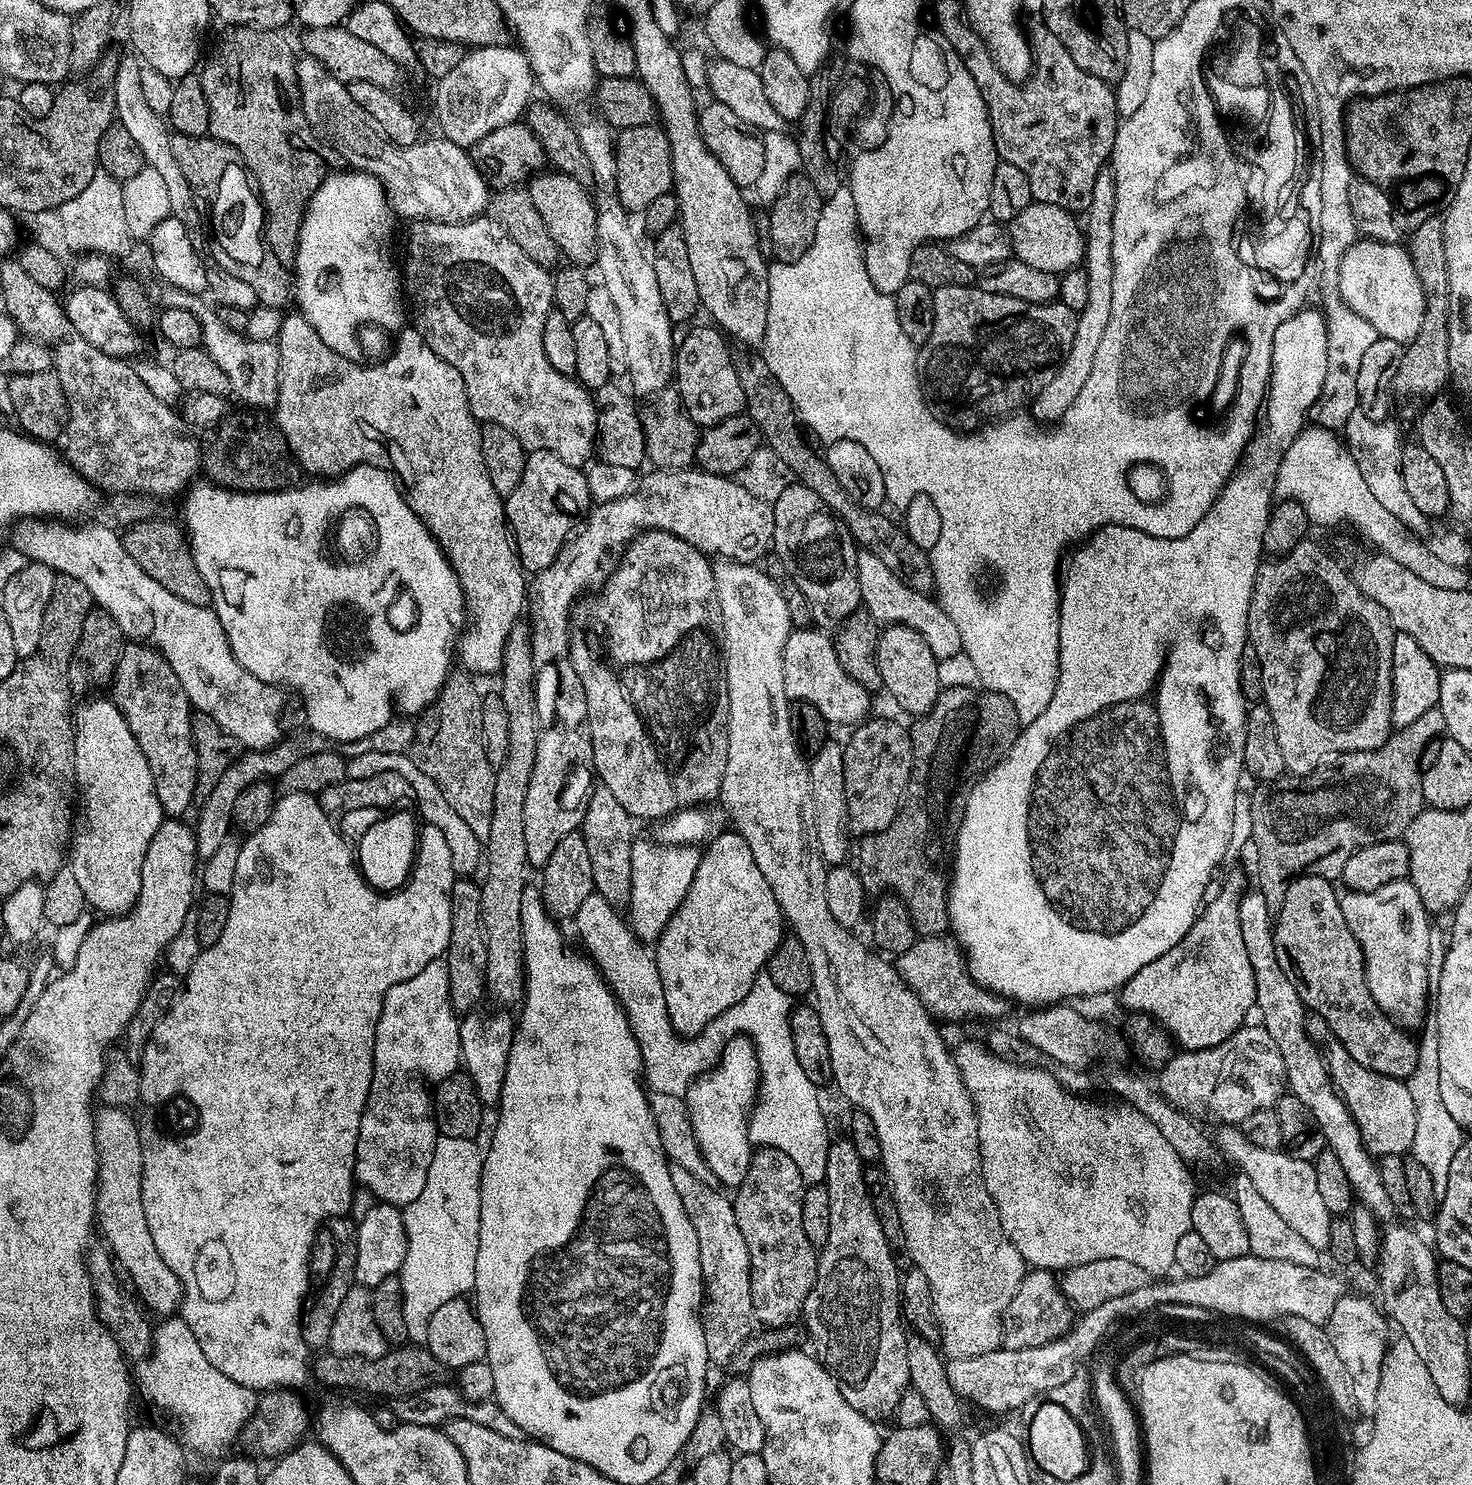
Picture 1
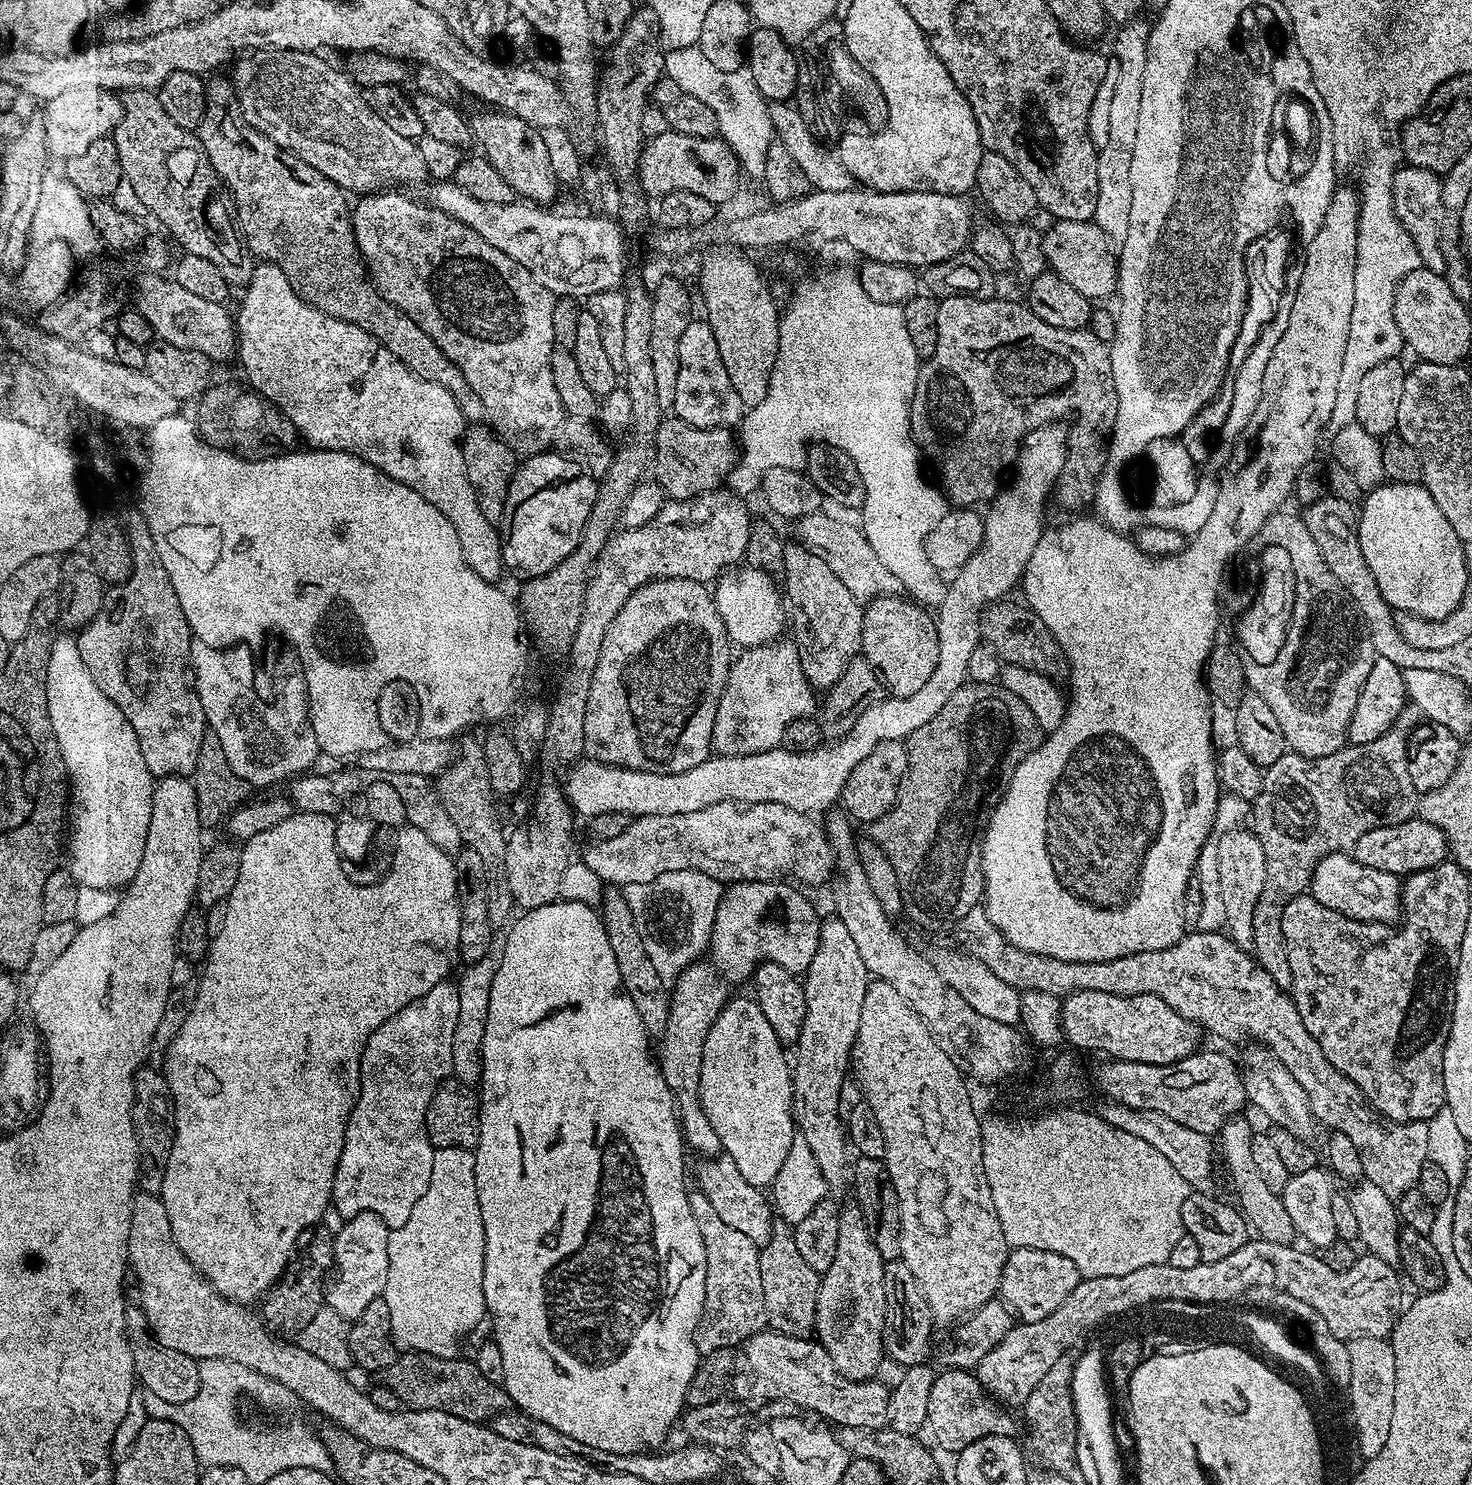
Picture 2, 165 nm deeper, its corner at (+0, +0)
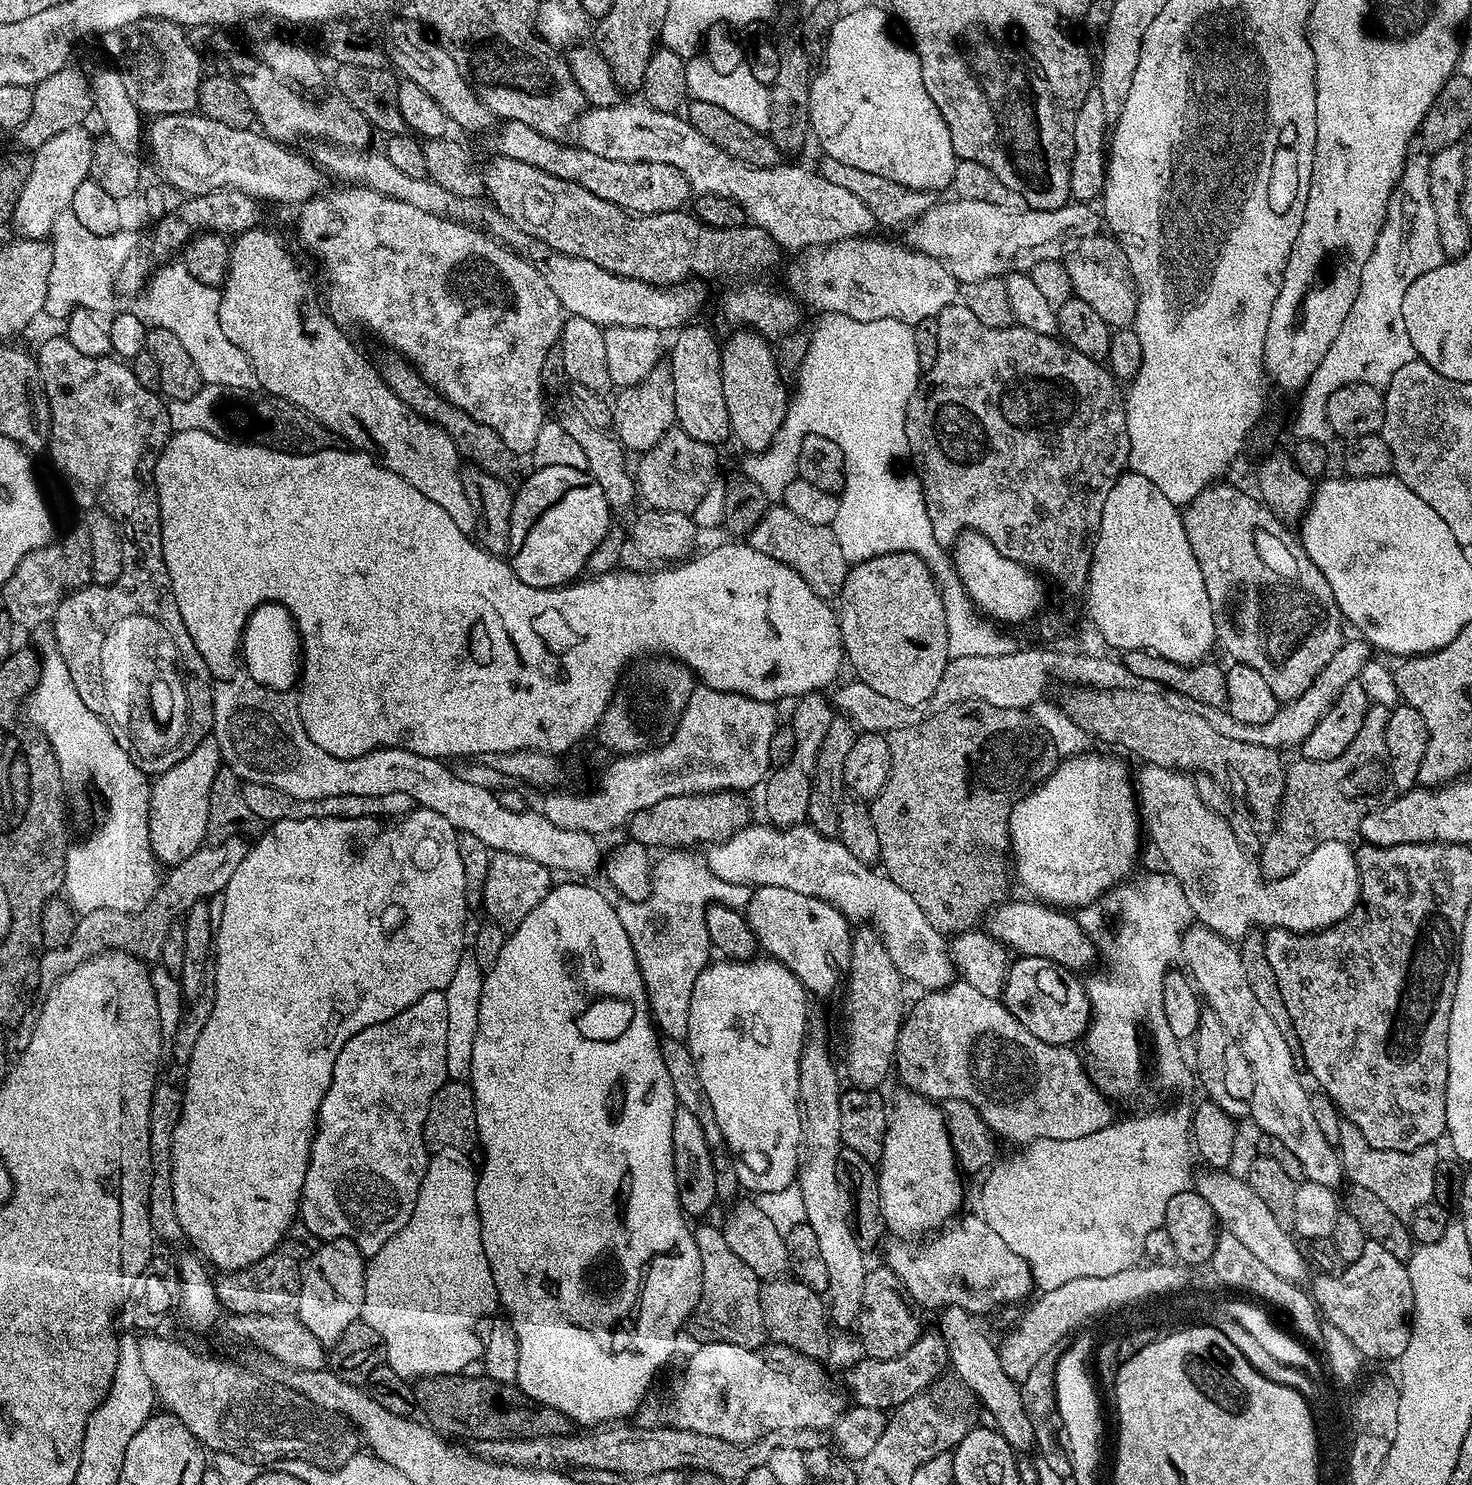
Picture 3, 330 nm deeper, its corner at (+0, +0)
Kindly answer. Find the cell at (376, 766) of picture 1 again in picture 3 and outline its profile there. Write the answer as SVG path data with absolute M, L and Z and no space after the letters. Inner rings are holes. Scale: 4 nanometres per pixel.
M244 784L244 797L246 806L258 814L261 822L275 822L277 820L305 820L306 818L399 818L407 816L414 807L410 794L382 794L381 796L363 796L362 794L350 794L338 798L322 798L321 800L303 800L294 798L274 786L265 784Z

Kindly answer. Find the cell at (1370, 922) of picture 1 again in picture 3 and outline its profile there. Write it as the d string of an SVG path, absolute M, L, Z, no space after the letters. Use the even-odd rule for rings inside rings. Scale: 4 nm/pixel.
M1145 763L1143 767L1134 776L1143 827L1147 835L1148 832L1152 835L1149 836L1151 843L1162 850L1162 858L1166 858L1166 869L1183 892L1183 903L1187 911L1192 911L1203 927L1214 930L1226 940L1236 942L1249 935L1255 929L1252 928L1255 924L1261 924L1264 930L1284 928L1287 932L1307 934L1329 928L1352 913L1352 907L1359 901L1362 891L1362 875L1356 865L1356 856L1348 849L1349 845L1345 841L1322 842L1296 869L1286 874L1286 878L1265 880L1260 875L1259 863L1244 853L1231 826L1214 809L1208 808L1207 802L1200 797L1195 782L1188 777L1191 775L1163 764Z

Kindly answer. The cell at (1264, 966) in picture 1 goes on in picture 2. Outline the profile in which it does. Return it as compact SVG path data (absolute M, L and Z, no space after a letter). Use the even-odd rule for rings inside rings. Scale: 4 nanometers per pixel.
M1241 828L1230 833L1220 834L1216 844L1214 873L1220 885L1220 895L1225 905L1225 929L1232 941L1244 951L1253 946L1254 906L1265 888L1266 858L1262 844L1250 830Z

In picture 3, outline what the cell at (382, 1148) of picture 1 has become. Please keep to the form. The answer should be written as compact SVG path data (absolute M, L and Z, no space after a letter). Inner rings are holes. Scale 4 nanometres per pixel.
M431 992L422 998L418 998L418 1002L414 1002L414 1006L394 1014L394 1018L390 1018L386 1022L366 1026L366 1030L354 1034L354 1038L350 1038L346 1042L346 1046L342 1046L342 1050L336 1059L336 1072L332 1075L332 1085L328 1087L328 1093L323 1104L320 1105L320 1113L316 1119L316 1132L312 1136L310 1162L304 1179L304 1194L300 1197L298 1220L305 1224L313 1238L320 1242L352 1240L358 1246L361 1254L370 1258L374 1254L378 1254L378 1250L382 1250L382 1246L386 1246L386 1242L390 1242L390 1238L398 1230L402 1230L406 1226L406 1222L410 1222L410 1218L416 1209L424 1175L428 1169L428 1157L430 1155L430 1148L424 1142L424 1123L431 1108L431 1100L438 1094L439 1088L448 1081L448 1071L446 1070L446 998L443 992Z

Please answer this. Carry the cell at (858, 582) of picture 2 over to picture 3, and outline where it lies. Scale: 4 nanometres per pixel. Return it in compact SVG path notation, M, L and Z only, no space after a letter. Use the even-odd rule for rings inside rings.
M772 506L754 526L754 530L748 533L746 542L754 550L790 566L790 570L798 573L806 582L806 586L810 586L810 590L814 590L814 594L818 594L821 598L839 597L840 588L844 584L850 564L849 561L845 560L842 550L838 550L838 538L834 538L831 527L810 526L810 522L802 522L802 518L790 514L790 510L786 510L782 506Z

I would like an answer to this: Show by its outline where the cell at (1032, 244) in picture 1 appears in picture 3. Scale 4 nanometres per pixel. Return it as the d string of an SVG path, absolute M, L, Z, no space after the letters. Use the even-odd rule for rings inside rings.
M1097 234L1081 236L1073 248L1076 249L1072 253L1067 253L1066 267L1075 299L1092 307L1109 328L1129 327L1136 318L1136 283L1122 246L1111 235Z

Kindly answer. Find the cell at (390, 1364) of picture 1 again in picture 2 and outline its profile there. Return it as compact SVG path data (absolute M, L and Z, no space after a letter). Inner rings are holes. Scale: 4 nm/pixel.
M421 1352L399 1353L396 1360L382 1374L383 1385L399 1398L403 1407L414 1410L442 1410L475 1424L484 1424L500 1412L509 1411L508 1391L489 1382L471 1359L438 1358Z

